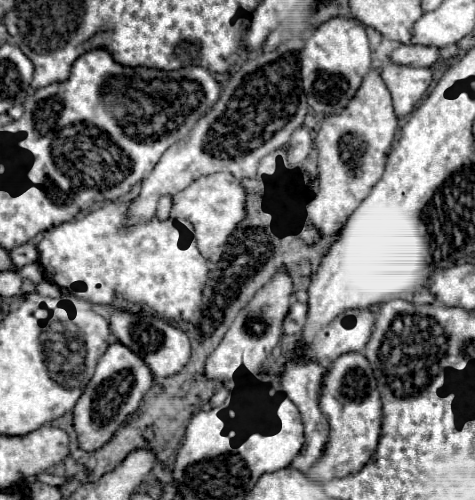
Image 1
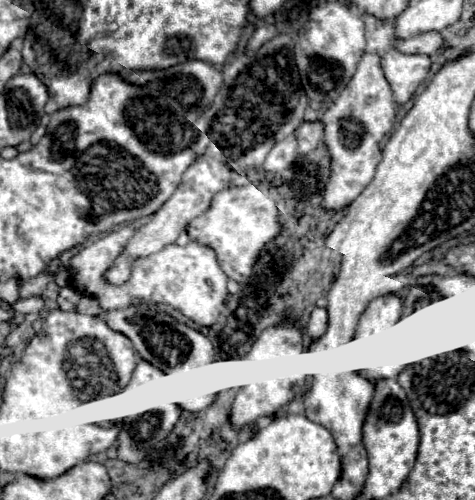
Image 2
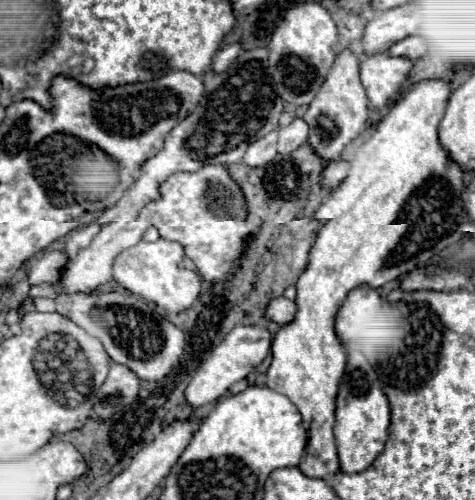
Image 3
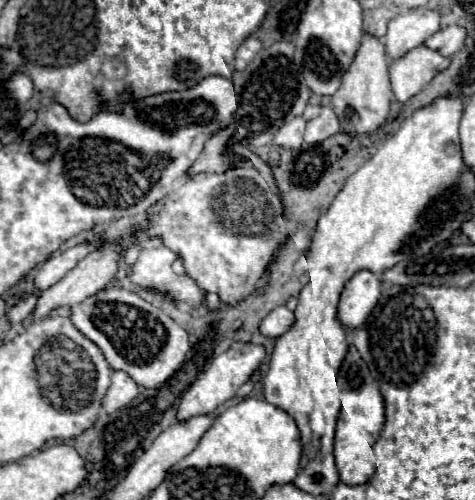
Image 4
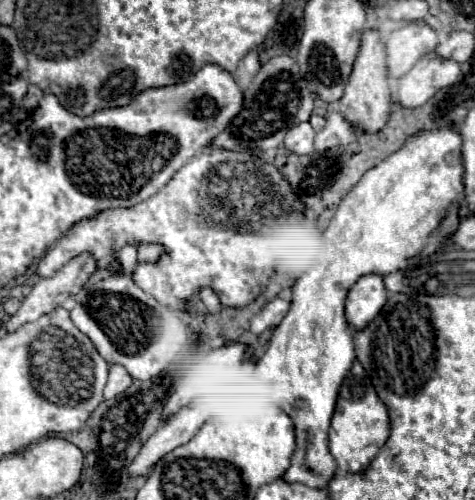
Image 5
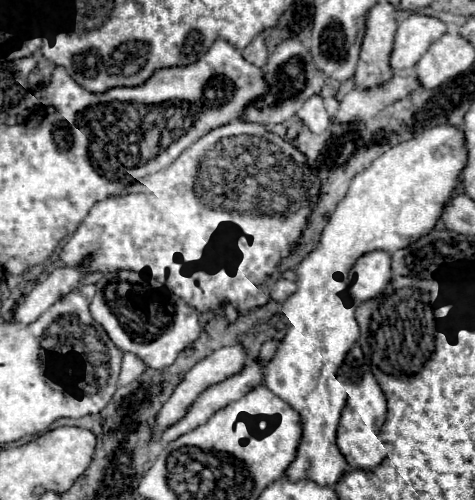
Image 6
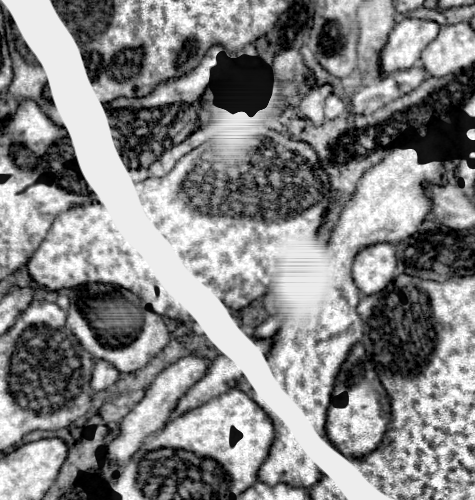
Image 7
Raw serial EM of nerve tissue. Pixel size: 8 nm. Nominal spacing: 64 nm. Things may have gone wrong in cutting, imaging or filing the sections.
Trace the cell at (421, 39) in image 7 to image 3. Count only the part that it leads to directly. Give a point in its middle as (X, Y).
(398, 23)

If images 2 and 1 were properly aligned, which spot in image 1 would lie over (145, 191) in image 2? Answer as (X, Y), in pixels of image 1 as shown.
(124, 173)

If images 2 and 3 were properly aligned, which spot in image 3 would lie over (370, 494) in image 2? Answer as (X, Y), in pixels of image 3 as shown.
(338, 469)

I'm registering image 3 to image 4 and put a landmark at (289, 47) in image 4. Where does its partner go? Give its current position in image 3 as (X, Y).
(263, 56)

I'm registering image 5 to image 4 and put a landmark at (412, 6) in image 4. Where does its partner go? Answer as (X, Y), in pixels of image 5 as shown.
(416, 16)

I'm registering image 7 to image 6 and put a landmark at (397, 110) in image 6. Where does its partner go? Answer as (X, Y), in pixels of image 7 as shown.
(398, 107)

